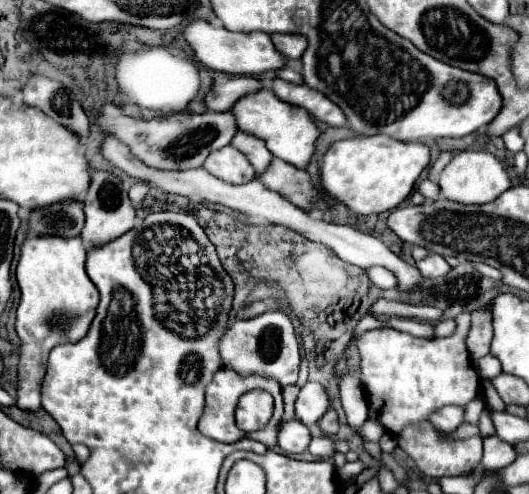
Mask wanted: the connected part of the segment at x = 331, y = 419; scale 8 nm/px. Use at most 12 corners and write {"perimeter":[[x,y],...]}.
{"perimeter":[[334,409],[318,421],[322,435],[338,433],[338,415]]}

